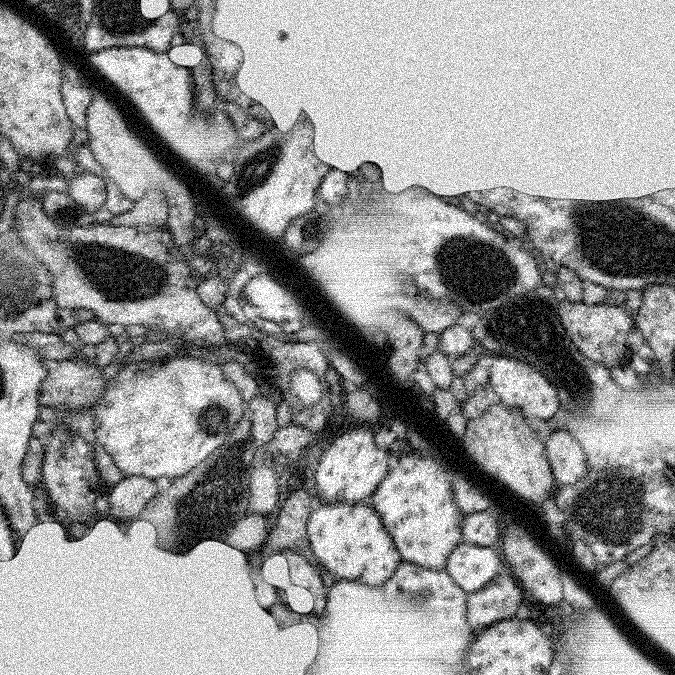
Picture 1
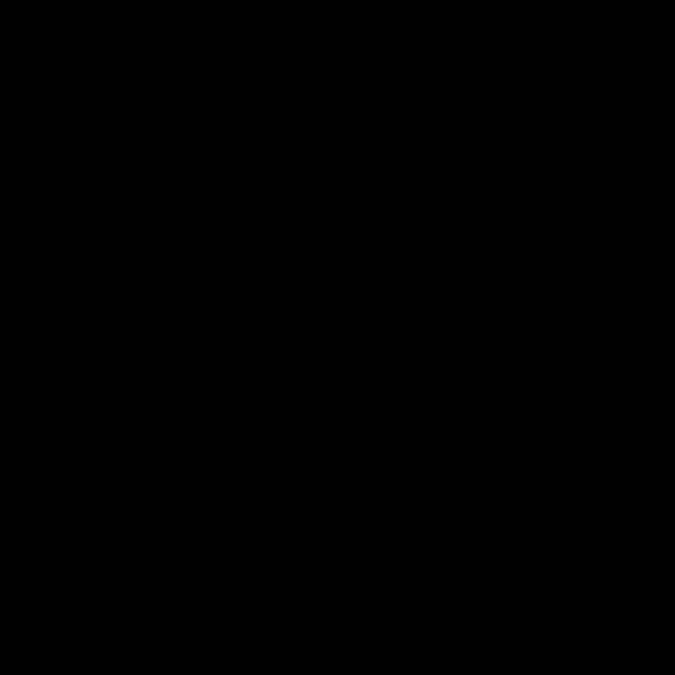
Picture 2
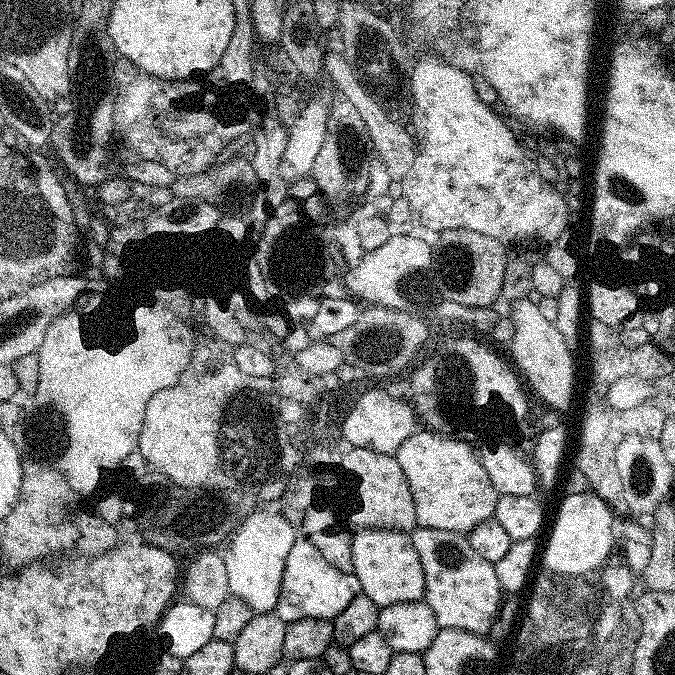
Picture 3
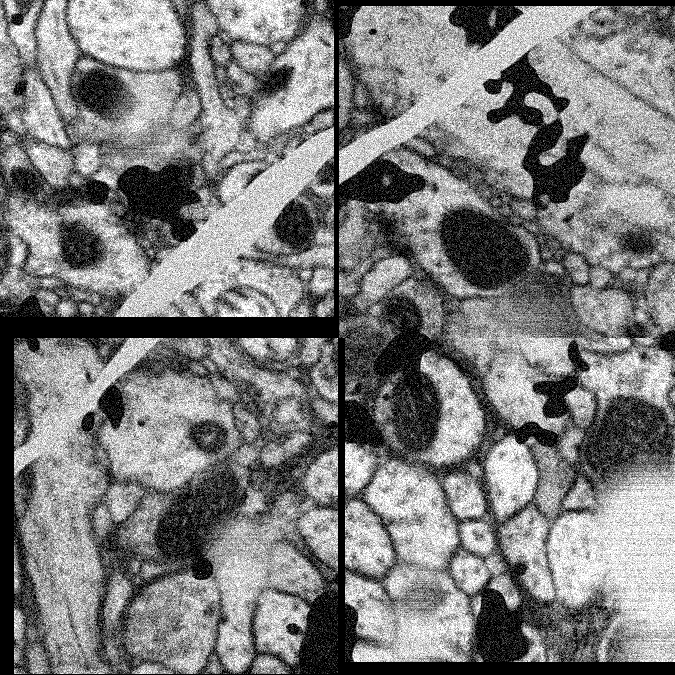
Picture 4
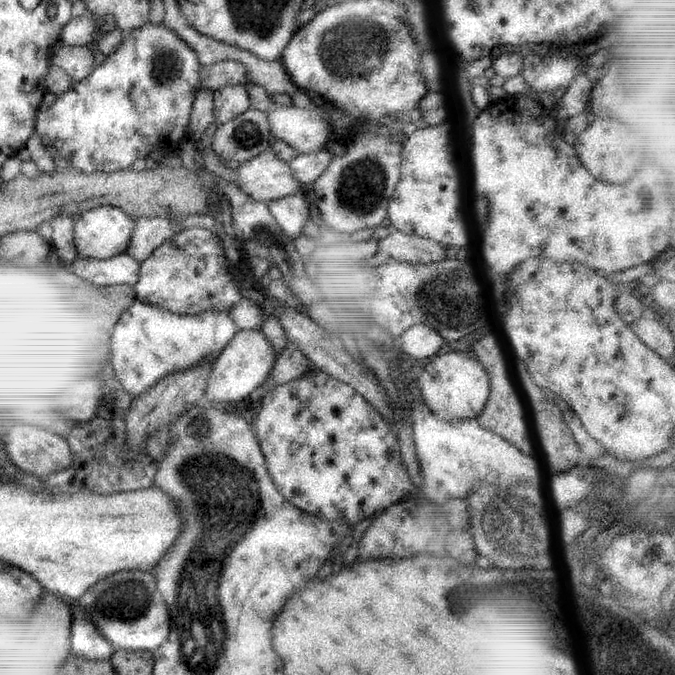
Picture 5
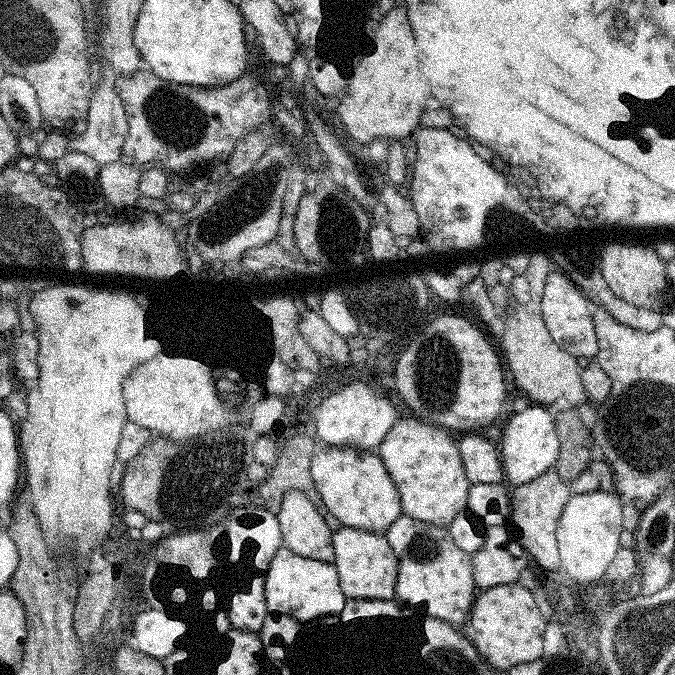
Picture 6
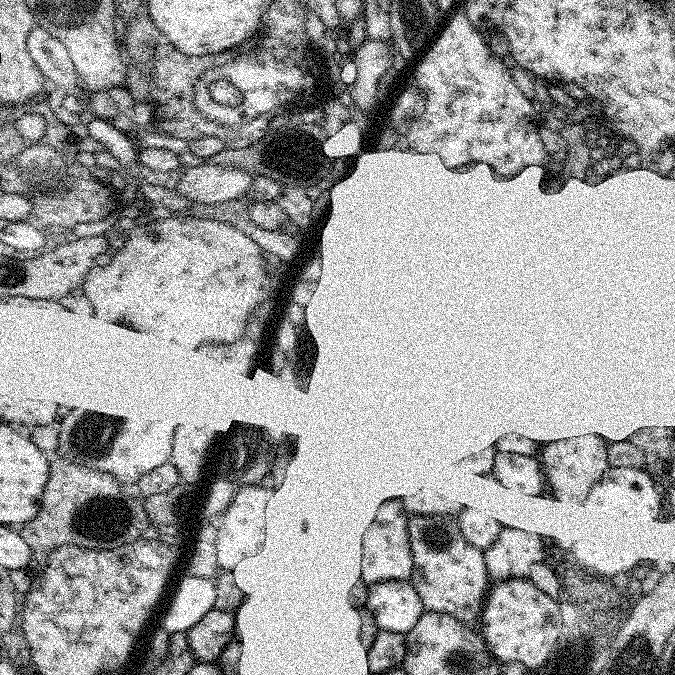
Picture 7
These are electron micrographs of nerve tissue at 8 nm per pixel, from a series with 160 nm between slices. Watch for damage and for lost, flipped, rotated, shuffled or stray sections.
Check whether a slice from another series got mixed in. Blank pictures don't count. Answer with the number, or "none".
5

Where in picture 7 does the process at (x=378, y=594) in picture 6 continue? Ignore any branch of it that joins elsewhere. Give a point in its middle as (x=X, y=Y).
(x=377, y=533)

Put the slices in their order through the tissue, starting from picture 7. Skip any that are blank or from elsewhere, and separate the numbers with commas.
7, 3, 6, 4, 1

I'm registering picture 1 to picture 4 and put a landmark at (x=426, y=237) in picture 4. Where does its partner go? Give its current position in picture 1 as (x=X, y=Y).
(x=410, y=258)

